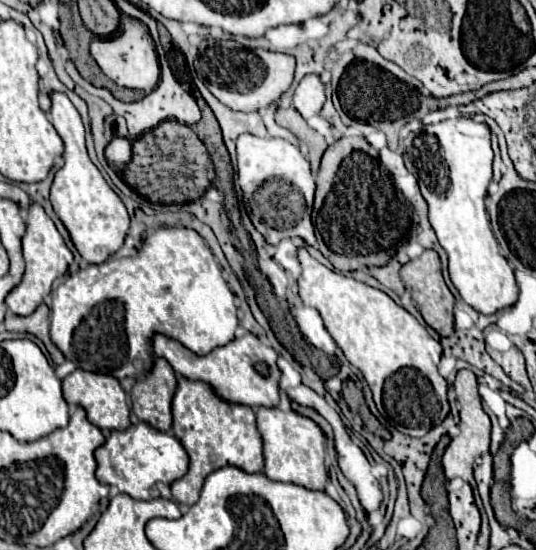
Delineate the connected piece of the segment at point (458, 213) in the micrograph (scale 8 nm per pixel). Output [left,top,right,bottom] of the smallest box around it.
[406,118,518,314]

